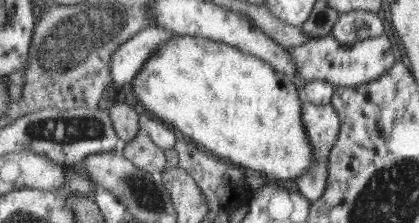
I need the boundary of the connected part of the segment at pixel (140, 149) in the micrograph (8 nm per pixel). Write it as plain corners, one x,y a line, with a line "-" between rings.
144,133
136,134
134,139
122,143
120,150
126,159
147,172
162,175
167,170
164,150

